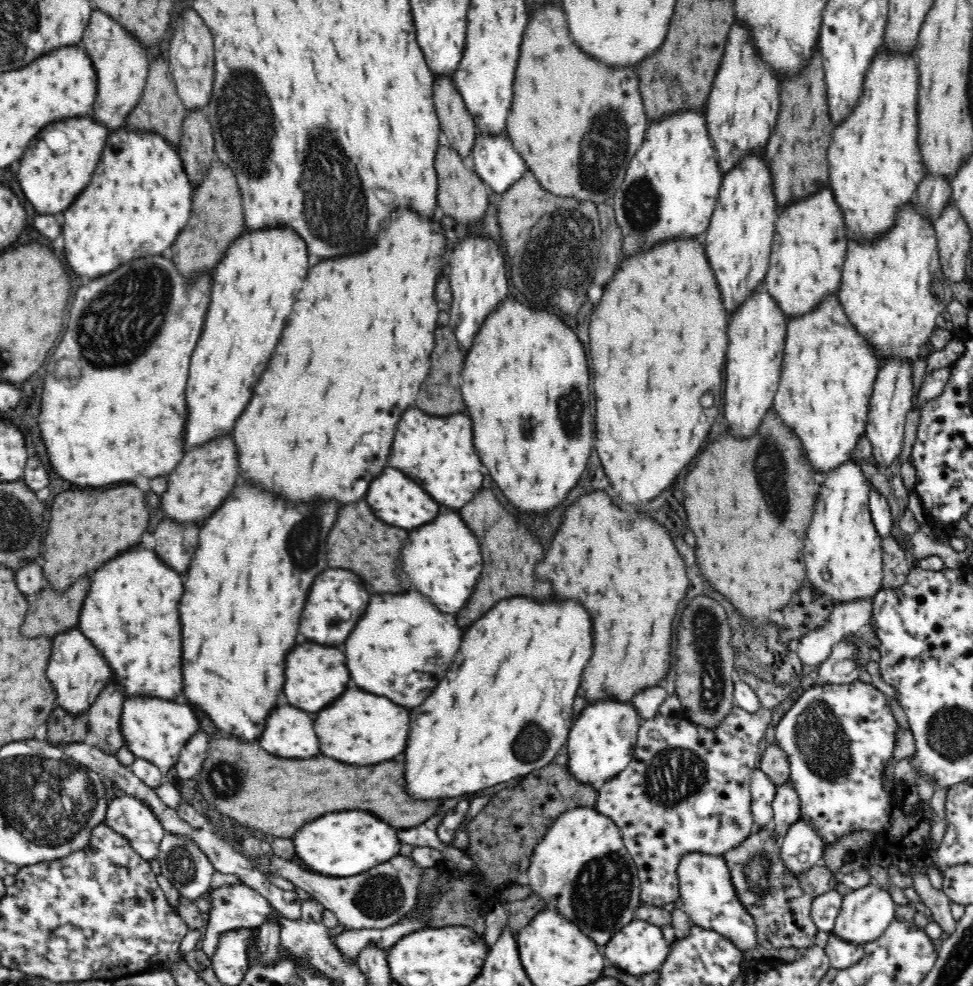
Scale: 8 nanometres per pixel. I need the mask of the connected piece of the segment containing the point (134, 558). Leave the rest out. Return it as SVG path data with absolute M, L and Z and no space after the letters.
M136 546L110 560L92 576L77 628L108 660L116 682L127 696L176 700L182 694L182 636L178 604L184 592L180 576L152 550Z

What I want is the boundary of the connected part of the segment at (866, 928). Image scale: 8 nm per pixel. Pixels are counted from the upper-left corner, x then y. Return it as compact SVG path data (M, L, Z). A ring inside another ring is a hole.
M874 882L859 890L849 890L849 893L842 895L842 906L840 906L839 915L835 918L834 928L831 930L838 938L851 944L866 945L872 943L876 938L882 936L882 932L890 926L892 920L895 919L896 903L892 901L890 894L881 888Z

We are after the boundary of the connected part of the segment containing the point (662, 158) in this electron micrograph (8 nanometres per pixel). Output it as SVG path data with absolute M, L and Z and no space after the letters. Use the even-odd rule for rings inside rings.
M678 110L660 121L649 122L642 146L636 150L636 156L632 156L632 162L626 170L626 180L614 198L614 216L622 232L622 258L630 258L658 242L672 240L672 236L701 238L708 230L722 178L704 111Z

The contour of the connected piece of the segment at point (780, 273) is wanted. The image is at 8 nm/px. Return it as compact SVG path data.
M830 188L779 210L763 288L777 302L787 320L812 312L820 306L824 296L838 294L847 244L843 212Z

